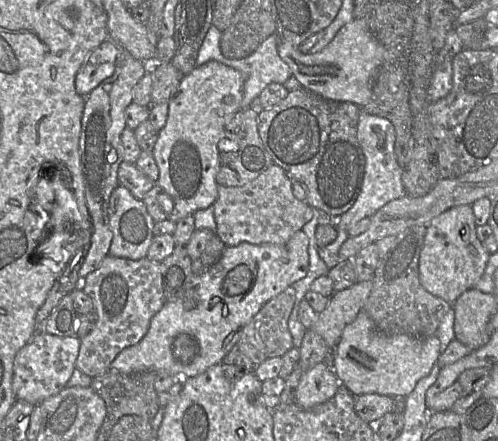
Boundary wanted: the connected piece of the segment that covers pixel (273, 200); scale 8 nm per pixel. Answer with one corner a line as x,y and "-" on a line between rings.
275,164
246,185
227,187
218,184
217,190
218,198
213,204
216,235
226,247
235,247
242,242
284,244
313,217
312,208
294,196
292,181

